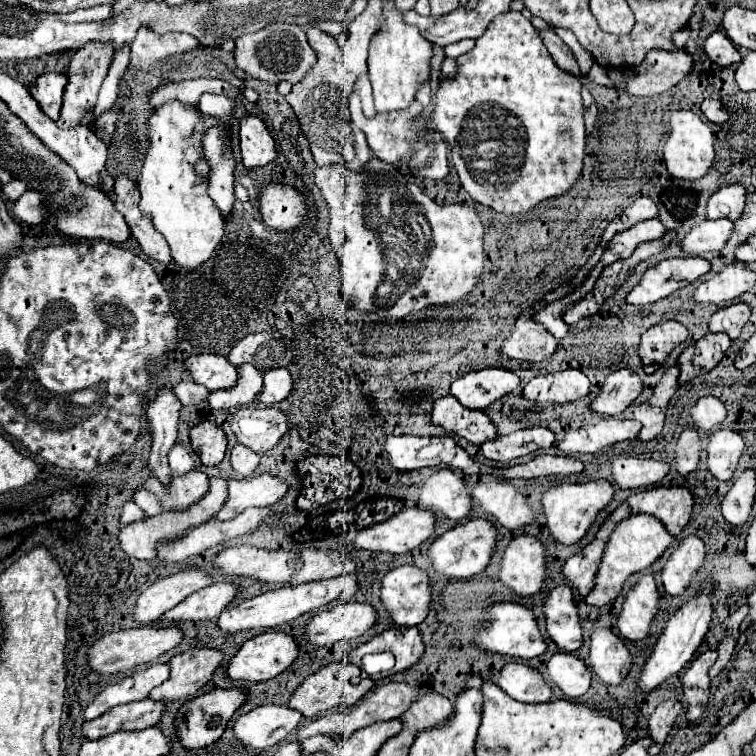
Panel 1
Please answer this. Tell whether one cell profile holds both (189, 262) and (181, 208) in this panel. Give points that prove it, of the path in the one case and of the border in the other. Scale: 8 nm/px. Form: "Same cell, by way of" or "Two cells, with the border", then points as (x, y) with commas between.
Same cell, by way of (188, 247)

